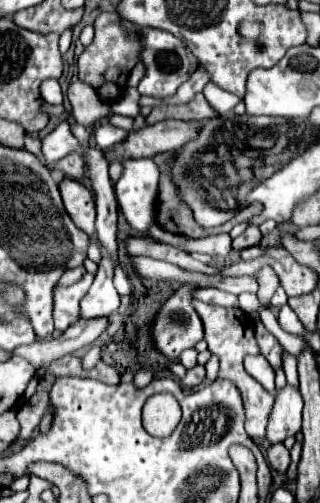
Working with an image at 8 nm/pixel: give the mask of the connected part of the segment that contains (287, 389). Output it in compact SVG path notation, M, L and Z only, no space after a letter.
M286 384L274 400L268 418L268 442L284 442L284 438L294 436L302 424L302 394L296 386Z

